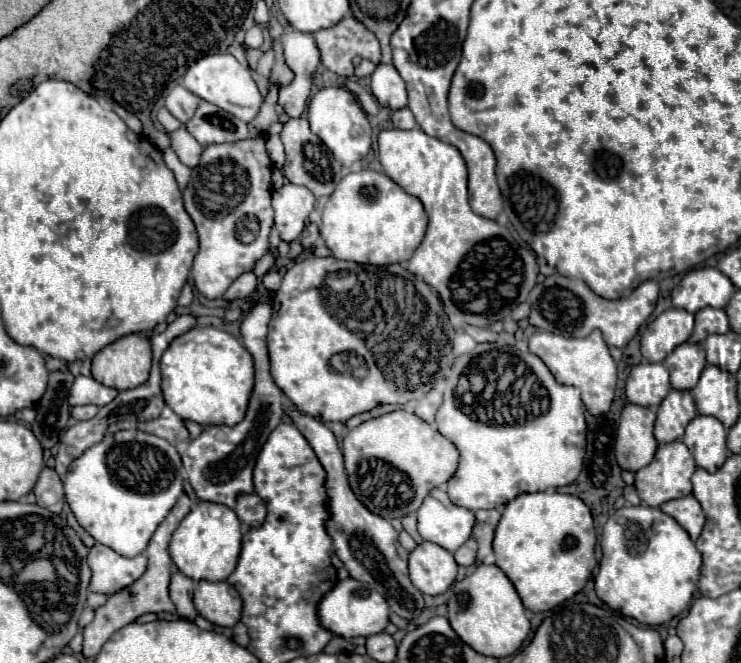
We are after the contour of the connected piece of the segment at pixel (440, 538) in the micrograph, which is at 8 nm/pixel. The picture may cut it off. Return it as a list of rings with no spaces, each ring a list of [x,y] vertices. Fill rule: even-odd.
[[[433,488],[417,512],[417,522],[423,540],[455,552],[471,536],[475,516],[471,510],[455,506],[443,488]]]

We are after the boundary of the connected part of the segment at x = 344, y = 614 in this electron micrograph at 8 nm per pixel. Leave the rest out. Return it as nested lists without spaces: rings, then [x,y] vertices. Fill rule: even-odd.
[[[355,578],[339,580],[319,602],[319,622],[325,630],[343,636],[343,638],[355,638],[355,636],[371,636],[385,630],[389,624],[389,606],[385,598],[367,586],[367,582],[359,582]]]

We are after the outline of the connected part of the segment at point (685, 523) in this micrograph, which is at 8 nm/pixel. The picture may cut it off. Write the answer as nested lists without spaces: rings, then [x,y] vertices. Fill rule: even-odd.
[[[685,496],[679,500],[669,500],[661,506],[661,510],[665,514],[669,514],[671,518],[675,518],[693,540],[699,538],[703,524],[705,524],[705,514],[701,510],[701,504],[693,498],[693,496]]]

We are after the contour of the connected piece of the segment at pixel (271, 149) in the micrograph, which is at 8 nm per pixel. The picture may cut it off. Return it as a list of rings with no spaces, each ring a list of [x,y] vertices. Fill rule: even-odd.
[[[269,136],[267,138],[267,154],[271,154],[271,160],[277,168],[283,166],[285,162],[285,154],[283,154],[283,144],[281,144],[281,138],[279,136]]]

